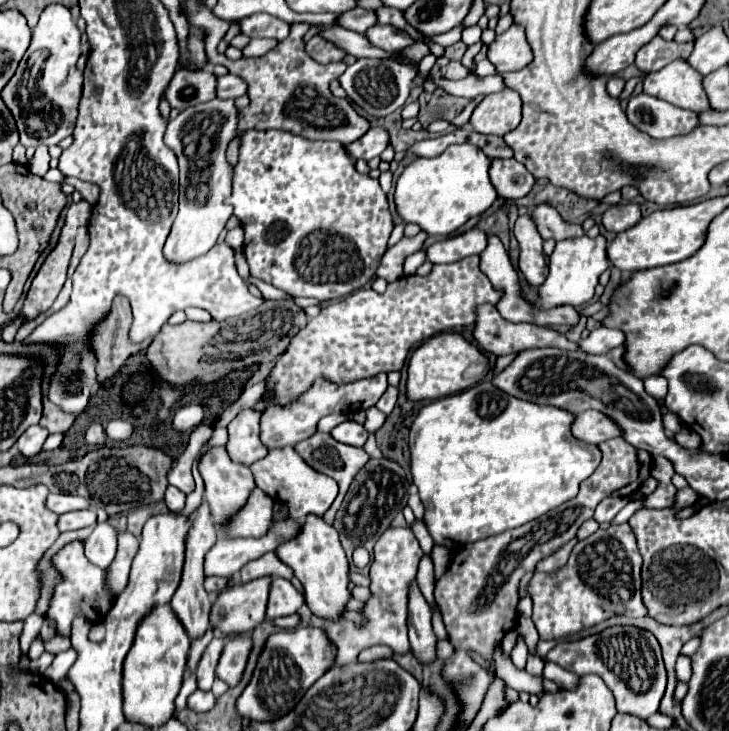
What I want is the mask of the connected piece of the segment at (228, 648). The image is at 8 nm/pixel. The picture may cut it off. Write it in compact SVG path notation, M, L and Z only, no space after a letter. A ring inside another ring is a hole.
M244 636L244 638L234 638L224 646L224 652L220 656L218 662L218 678L224 680L228 686L236 686L242 680L248 656L252 650L252 638Z

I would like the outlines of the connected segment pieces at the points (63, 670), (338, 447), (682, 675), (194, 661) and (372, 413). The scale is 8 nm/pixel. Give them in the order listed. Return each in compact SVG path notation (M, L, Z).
M70 648L64 652L60 652L60 654L56 654L56 658L54 658L54 662L52 662L52 666L46 670L46 676L52 680L52 682L58 682L58 680L62 680L66 674L68 674L68 670L73 665L77 658L77 653L74 648Z
M316 432L312 438L298 442L296 452L314 470L318 470L338 482L340 494L338 494L336 502L330 506L330 510L324 514L324 520L328 524L332 524L336 510L342 504L342 500L350 488L350 482L354 480L354 474L358 474L358 470L362 470L362 466L366 466L370 456L364 452L364 448L340 444L330 434L324 434L324 432Z
M686 656L678 658L676 674L678 674L678 682L688 682L690 680L690 658L686 658Z
M210 627L210 630L207 630L206 634L204 634L202 638L193 640L191 642L190 654L187 660L187 671L192 672L192 670L196 669L204 650L206 649L206 647L213 638L214 638L214 631L213 628Z
M372 406L372 408L366 410L366 424L364 424L364 426L366 426L366 430L368 430L370 434L374 434L374 432L384 424L384 420L386 420L386 416Z

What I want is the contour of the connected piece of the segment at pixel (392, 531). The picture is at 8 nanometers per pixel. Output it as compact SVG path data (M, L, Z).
M388 528L380 536L380 540L374 546L374 560L370 564L372 598L366 602L366 608L364 608L364 616L368 618L368 624L364 628L356 628L350 622L340 622L340 624L326 622L324 624L324 632L336 648L334 666L346 666L350 662L356 662L358 654L364 648L370 648L376 644L390 646L396 654L410 652L408 626L406 626L408 590L410 590L410 582L416 578L416 570L418 570L422 556L424 552L410 528Z

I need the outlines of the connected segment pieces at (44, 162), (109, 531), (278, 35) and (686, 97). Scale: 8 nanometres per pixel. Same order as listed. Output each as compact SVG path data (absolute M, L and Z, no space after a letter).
M38 146L34 156L28 160L28 170L36 176L44 176L48 172L48 162L50 162L50 154L46 146Z
M102 522L102 524L96 524L92 536L84 542L84 548L86 548L86 558L100 566L100 568L108 568L110 562L114 560L116 556L116 548L118 548L118 534L116 530Z
M254 14L254 16L248 16L240 22L242 26L242 32L250 38L274 38L274 40L284 40L286 34L290 32L290 24L276 18L276 16L270 16L270 14Z
M676 60L658 72L646 74L644 92L678 108L688 108L694 112L712 110L702 88L702 78L704 76L700 76L688 62Z

